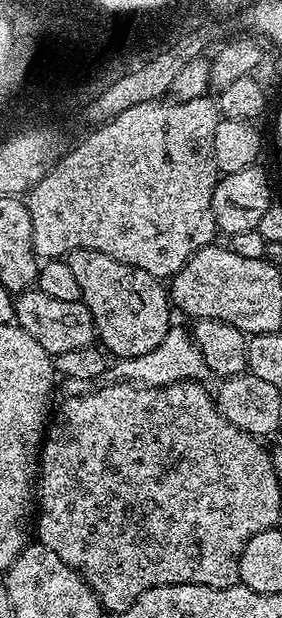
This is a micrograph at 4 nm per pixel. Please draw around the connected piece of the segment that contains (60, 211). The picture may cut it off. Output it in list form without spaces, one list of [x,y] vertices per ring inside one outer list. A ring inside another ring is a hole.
[[[205,95],[191,100],[163,98],[140,102],[140,106],[132,106],[120,115],[112,116],[109,120],[99,123],[95,127],[98,128],[95,132],[88,133],[71,152],[69,149],[59,159],[57,165],[46,173],[46,177],[39,184],[34,185],[28,193],[34,255],[39,258],[62,258],[72,250],[87,248],[88,250],[96,250],[100,254],[108,254],[120,262],[136,266],[159,278],[175,276],[186,265],[192,254],[196,254],[201,248],[211,247],[215,243],[214,236],[216,237],[218,227],[212,214],[212,194],[220,179],[220,173],[214,161],[214,139],[219,119],[220,113],[217,103],[209,95]]]

